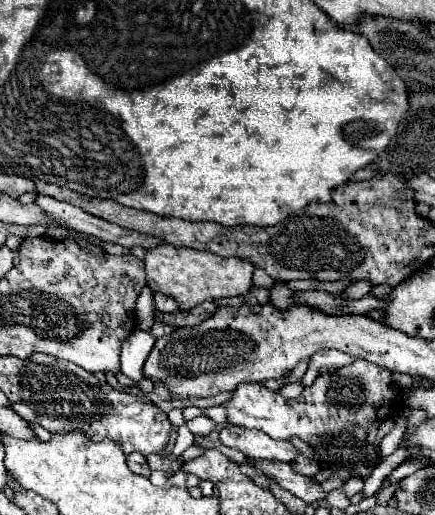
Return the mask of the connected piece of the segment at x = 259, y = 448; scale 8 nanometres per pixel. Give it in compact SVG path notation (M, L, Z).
M224 427L220 431L220 441L232 449L242 451L250 459L294 463L298 455L298 449L290 441L274 441L264 431L256 429Z

